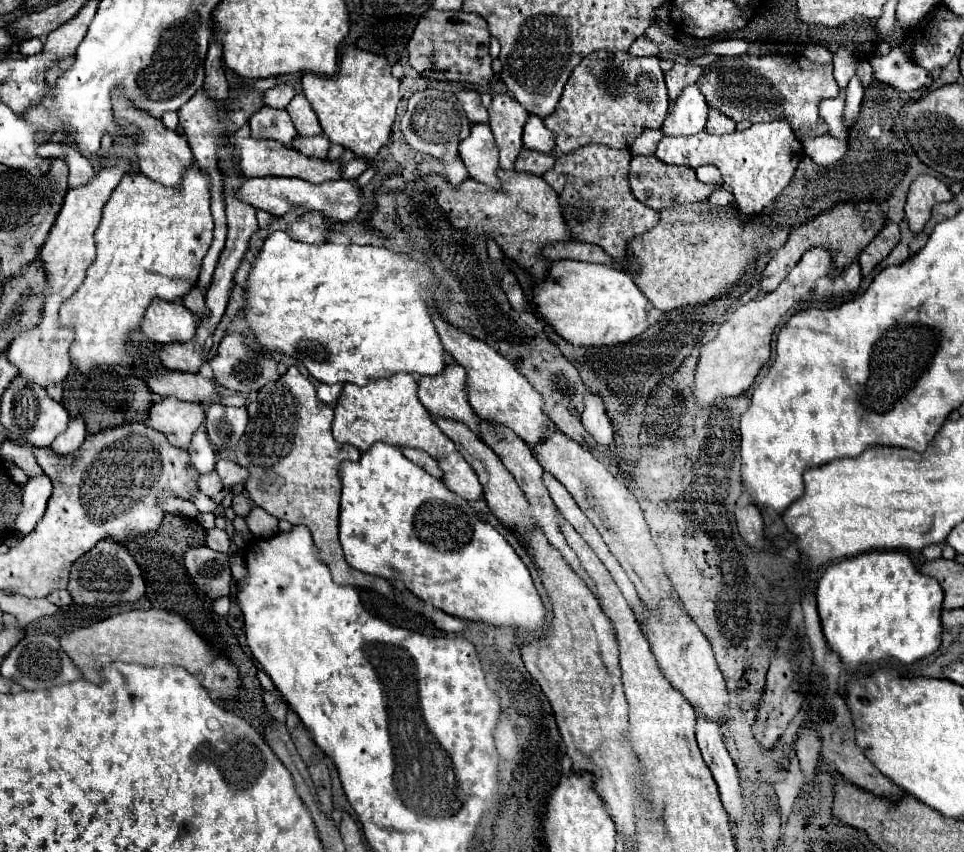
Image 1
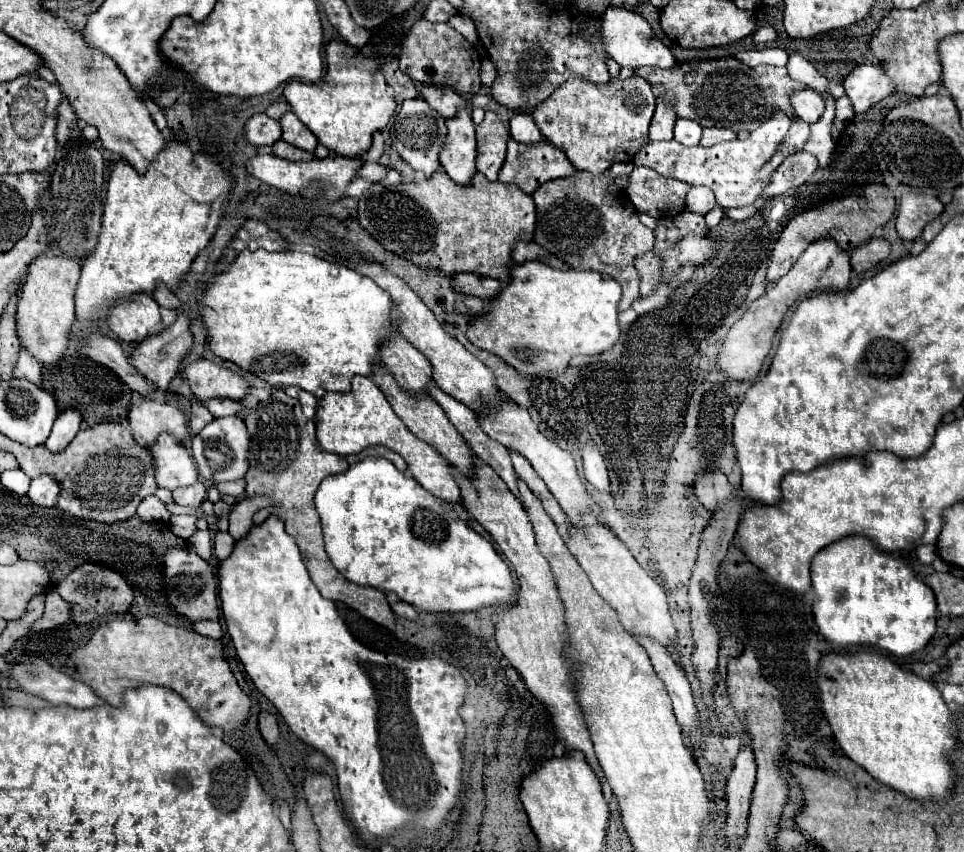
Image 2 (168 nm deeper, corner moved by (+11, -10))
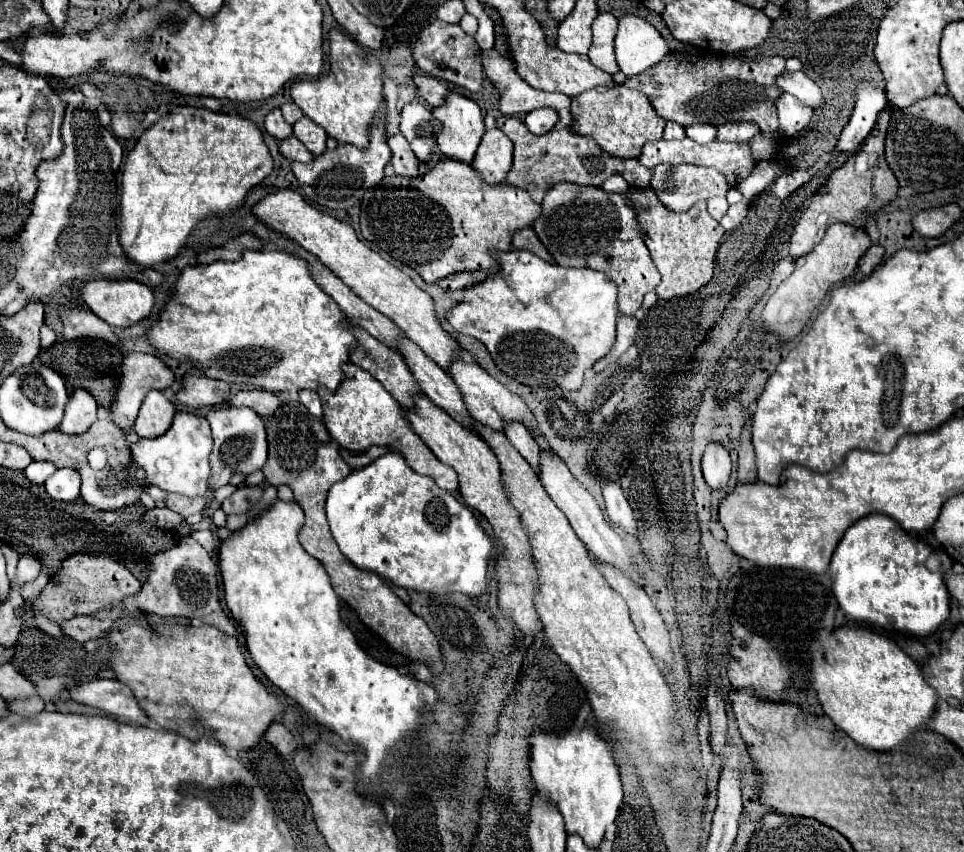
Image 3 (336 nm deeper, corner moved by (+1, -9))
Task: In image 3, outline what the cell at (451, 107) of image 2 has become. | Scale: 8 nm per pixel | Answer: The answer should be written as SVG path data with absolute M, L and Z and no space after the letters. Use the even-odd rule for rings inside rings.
M413 74L411 80L415 82L419 96L429 104L429 106L439 106L445 98L445 94L449 92L447 84L441 82L439 78L433 76L425 76L425 74Z

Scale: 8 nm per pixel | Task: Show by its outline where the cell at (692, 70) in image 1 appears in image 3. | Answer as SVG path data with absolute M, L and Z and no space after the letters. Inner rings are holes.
M667 122L665 132L663 132L665 140L675 140L675 138L685 138L685 128L675 124L675 122Z

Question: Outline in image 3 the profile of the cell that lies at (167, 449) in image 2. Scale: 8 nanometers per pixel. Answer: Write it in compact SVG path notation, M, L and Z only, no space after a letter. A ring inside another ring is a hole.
M177 412L171 428L161 438L153 440L139 438L131 444L133 460L137 462L139 468L147 472L147 480L153 486L159 486L165 492L183 494L187 498L207 494L207 480L211 476L211 466L209 466L211 450L213 450L213 438L209 422L191 412Z

